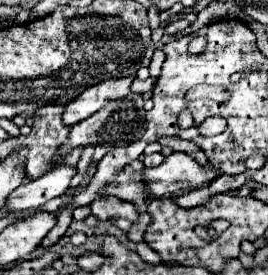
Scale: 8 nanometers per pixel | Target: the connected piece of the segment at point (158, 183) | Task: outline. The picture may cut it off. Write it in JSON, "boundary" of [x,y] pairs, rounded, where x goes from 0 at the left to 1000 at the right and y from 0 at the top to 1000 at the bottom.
{"boundary":[[[642,556],[627,564],[590,607],[537,615],[530,665],[552,687],[552,716],[597,724],[634,716],[649,702],[687,702],[799,658],[821,629],[776,600],[776,615],[746,607],[709,564],[694,556]]]}

